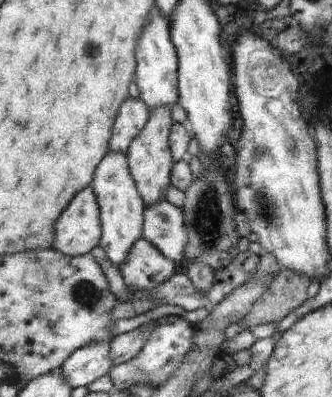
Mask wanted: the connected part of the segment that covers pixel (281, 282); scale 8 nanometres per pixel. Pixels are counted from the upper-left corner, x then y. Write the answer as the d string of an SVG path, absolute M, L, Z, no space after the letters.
M282 269L238 324L249 329L262 324L277 324L308 300L310 280Z

